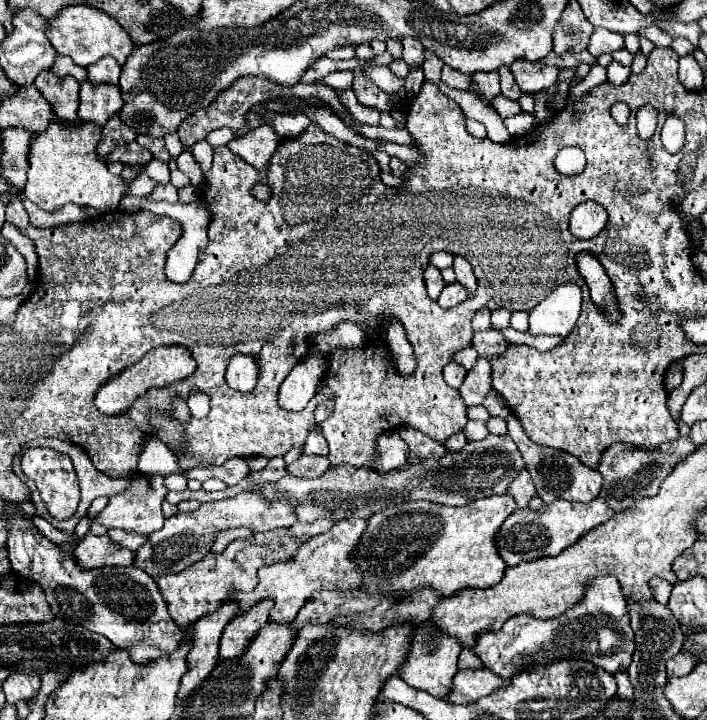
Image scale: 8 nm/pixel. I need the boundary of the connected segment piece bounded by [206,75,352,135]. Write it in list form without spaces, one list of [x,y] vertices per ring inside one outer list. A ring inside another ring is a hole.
[[[242,77],[238,81],[234,81],[226,91],[222,91],[218,95],[218,99],[206,107],[206,115],[210,119],[210,125],[228,125],[232,129],[238,129],[238,135],[244,135],[246,129],[244,129],[244,115],[250,107],[254,107],[256,103],[262,103],[262,99],[306,99],[306,97],[320,97],[324,99],[330,107],[334,107],[336,113],[340,113],[342,119],[352,119],[352,115],[348,113],[346,107],[342,107],[336,99],[336,93],[332,87],[326,87],[326,85],[320,85],[320,83],[310,83],[310,85],[304,85],[304,83],[296,83],[294,87],[278,87],[278,83],[270,83],[268,79],[262,79],[262,77]]]

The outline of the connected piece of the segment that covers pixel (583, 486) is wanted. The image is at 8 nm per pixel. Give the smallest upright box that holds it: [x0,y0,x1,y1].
[508,415,602,503]

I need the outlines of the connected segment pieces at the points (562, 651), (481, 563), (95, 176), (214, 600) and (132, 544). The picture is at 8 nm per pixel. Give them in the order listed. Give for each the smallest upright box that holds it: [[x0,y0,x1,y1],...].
[[474,575,634,679],[354,495,516,601],[24,123,128,211],[156,529,302,627],[108,529,146,551]]

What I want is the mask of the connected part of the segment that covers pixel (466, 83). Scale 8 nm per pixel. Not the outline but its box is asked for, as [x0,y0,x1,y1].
[442,67,470,91]

